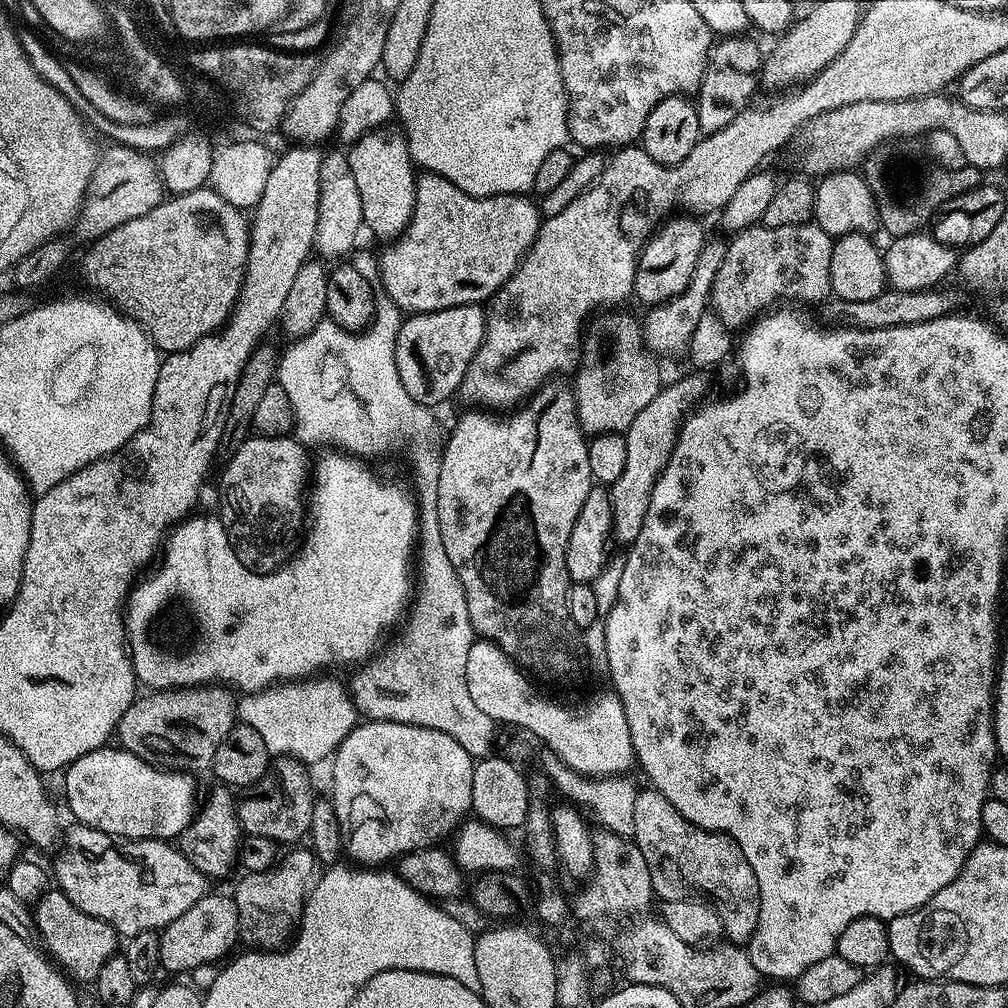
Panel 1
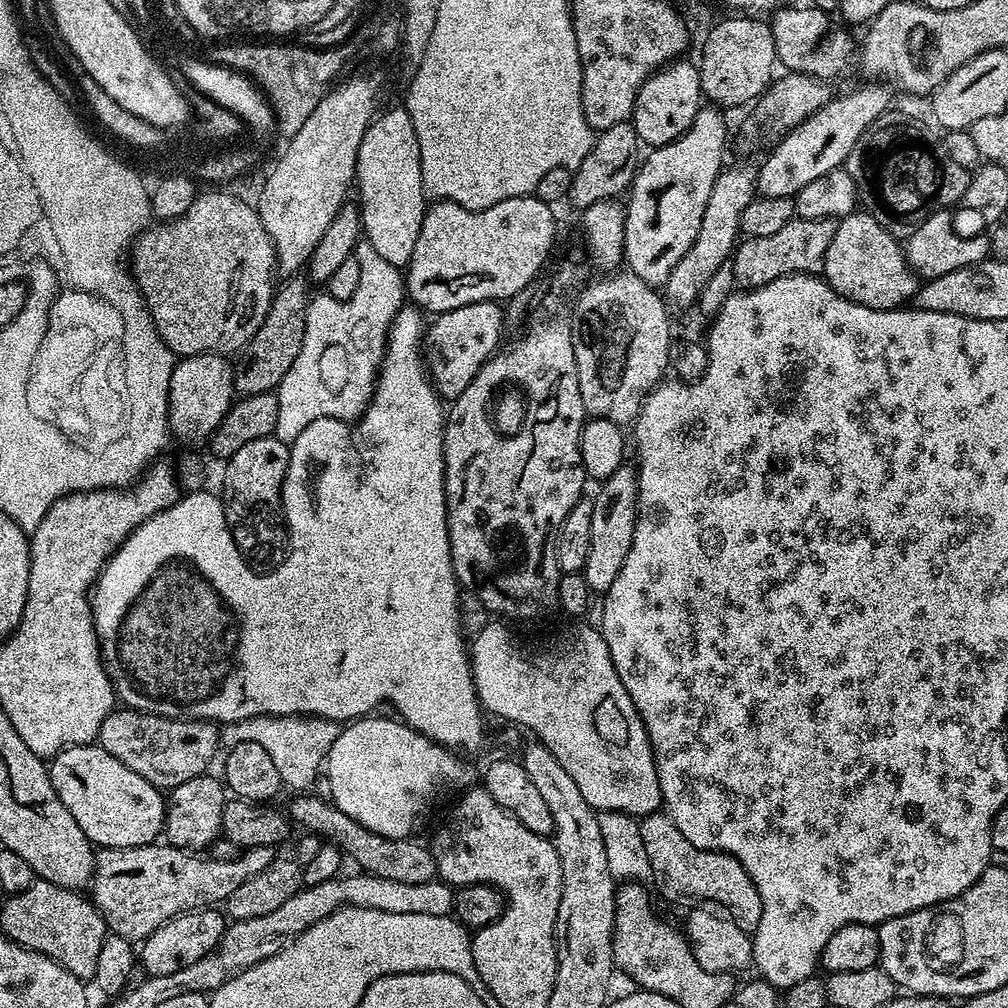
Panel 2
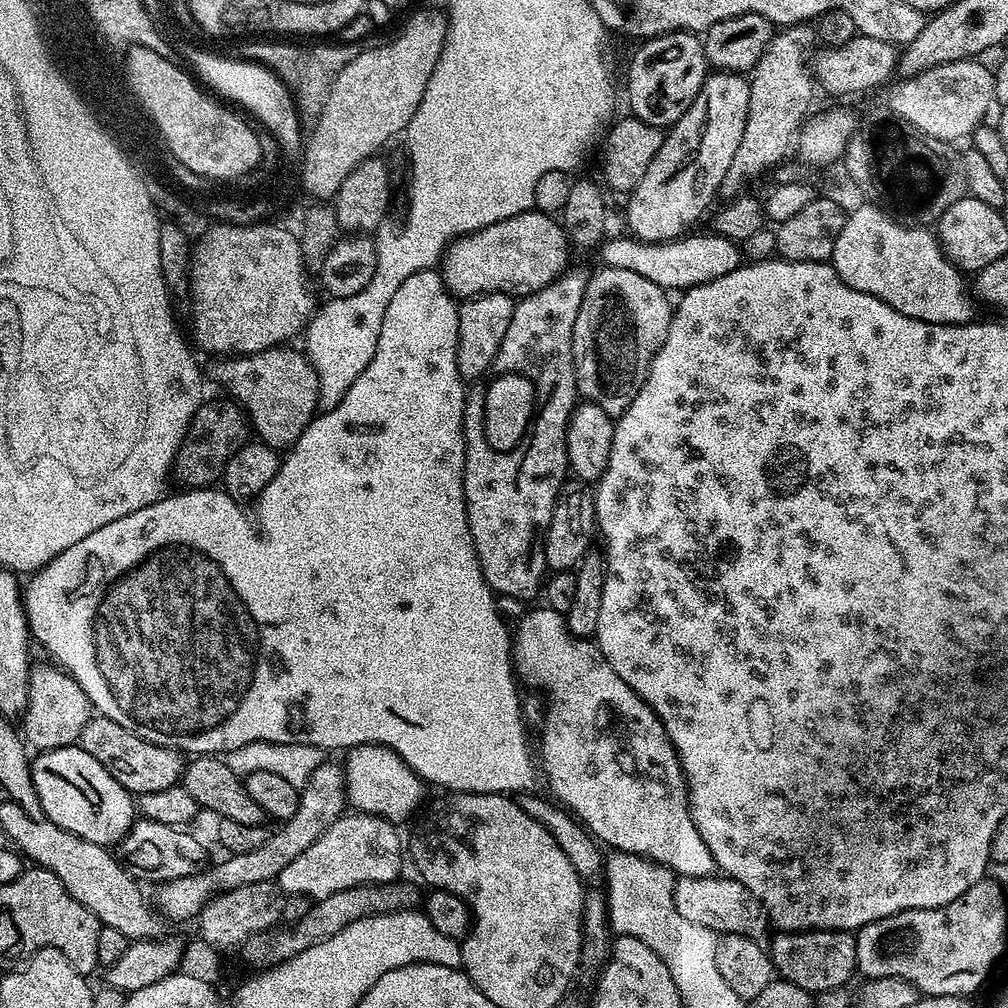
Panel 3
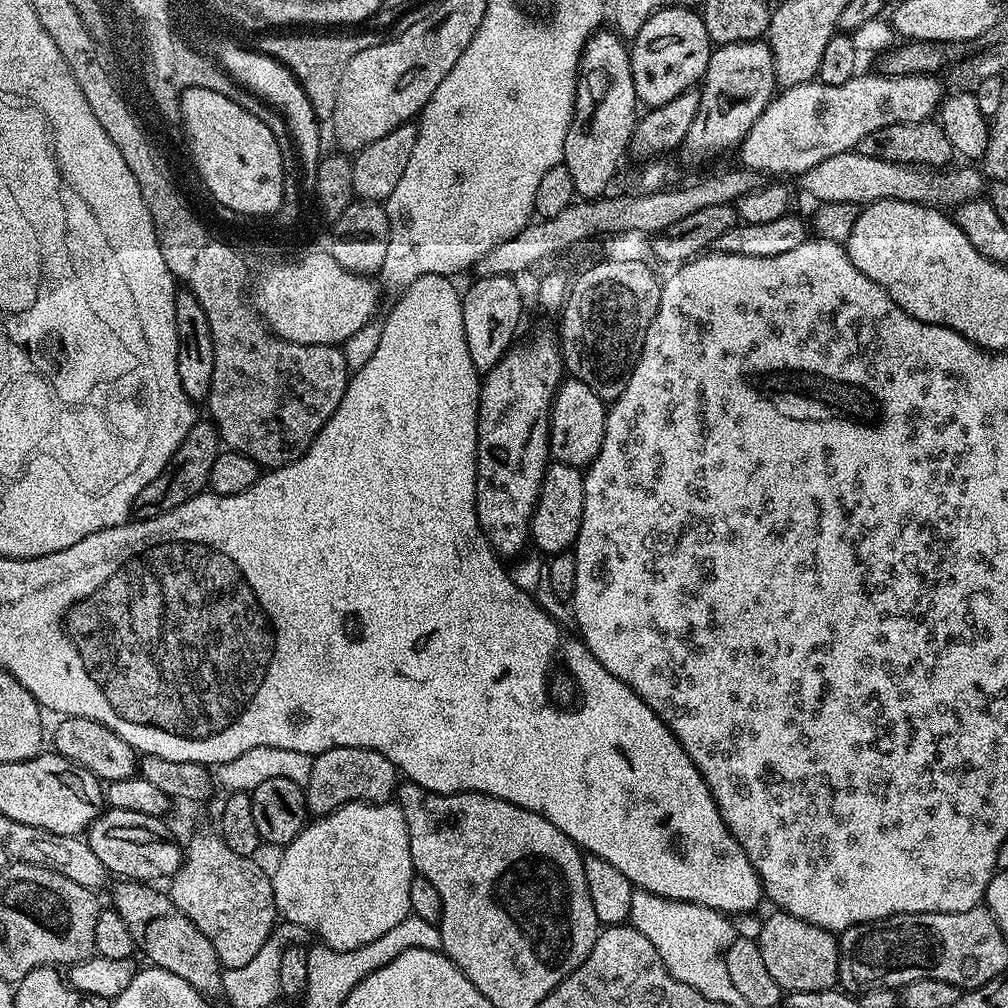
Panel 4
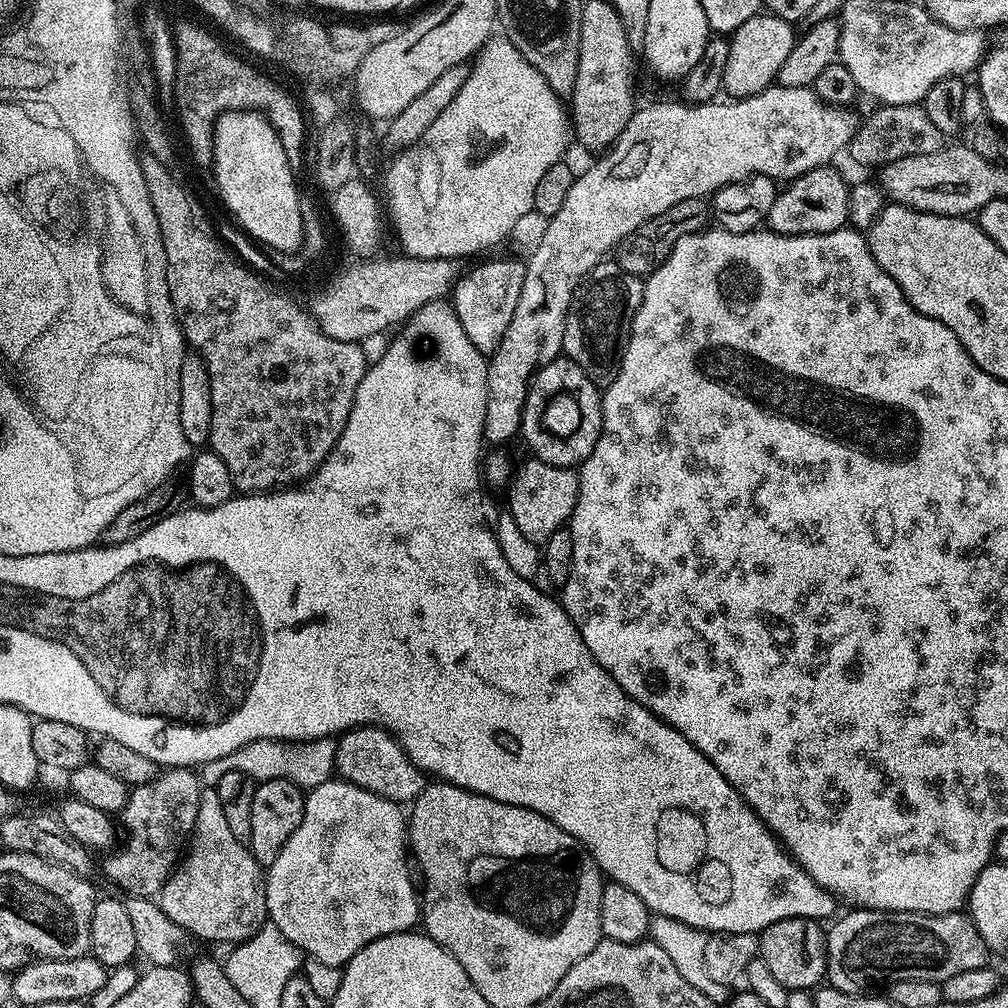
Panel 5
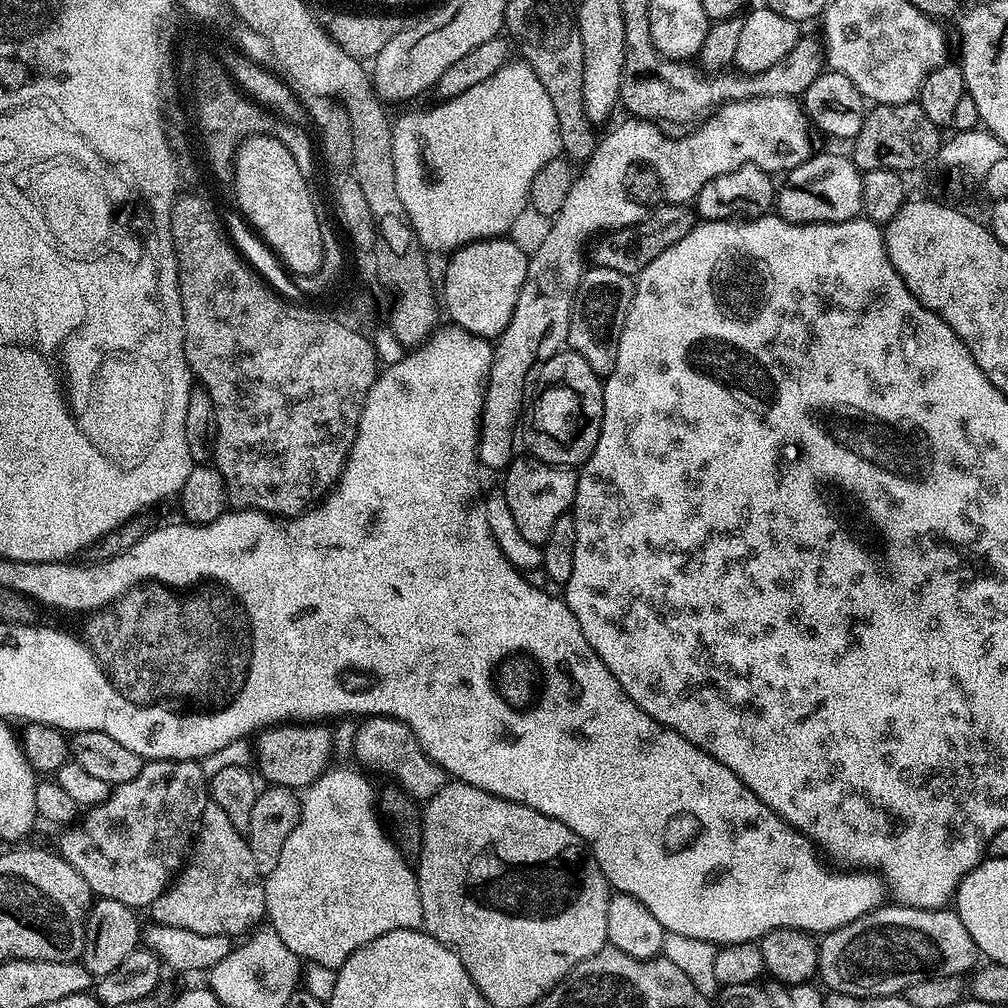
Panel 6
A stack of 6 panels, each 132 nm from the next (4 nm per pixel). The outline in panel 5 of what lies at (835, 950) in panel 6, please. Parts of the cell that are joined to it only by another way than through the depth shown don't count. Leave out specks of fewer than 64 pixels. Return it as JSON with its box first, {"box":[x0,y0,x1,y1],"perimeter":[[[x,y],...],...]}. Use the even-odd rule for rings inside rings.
{"box":[826,908,990,996],"perimeter":[[[856,908],[826,932],[827,983],[855,996],[867,993],[871,984],[893,984],[906,978],[943,982],[954,974],[978,970],[989,963],[990,950],[971,915],[963,911],[930,916],[923,912],[878,912]]]}

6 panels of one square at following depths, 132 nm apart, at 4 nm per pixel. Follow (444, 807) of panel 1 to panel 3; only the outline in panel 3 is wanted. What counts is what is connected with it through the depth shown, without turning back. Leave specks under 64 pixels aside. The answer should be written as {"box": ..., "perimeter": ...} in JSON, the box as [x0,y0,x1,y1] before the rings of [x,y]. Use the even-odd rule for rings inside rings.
{"box":[342,744,426,822],"perimeter":[[[363,744],[347,749],[345,756],[348,757],[342,760],[344,782],[348,785],[349,805],[356,812],[401,822],[421,807],[420,799],[424,796],[424,788],[426,789],[425,781],[414,770],[410,770],[410,766],[406,766],[406,762],[402,762],[402,758],[394,750],[390,750],[385,744]]]}

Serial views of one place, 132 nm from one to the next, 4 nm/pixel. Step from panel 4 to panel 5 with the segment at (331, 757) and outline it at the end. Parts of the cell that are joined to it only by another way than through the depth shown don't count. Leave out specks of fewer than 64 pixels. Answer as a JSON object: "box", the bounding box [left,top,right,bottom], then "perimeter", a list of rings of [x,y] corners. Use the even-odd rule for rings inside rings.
{"box":[334,726,426,806],"perimeter":[[[371,726],[351,728],[339,737],[334,772],[339,779],[401,806],[415,800],[426,783],[425,773],[406,755],[400,741],[383,728]]]}

